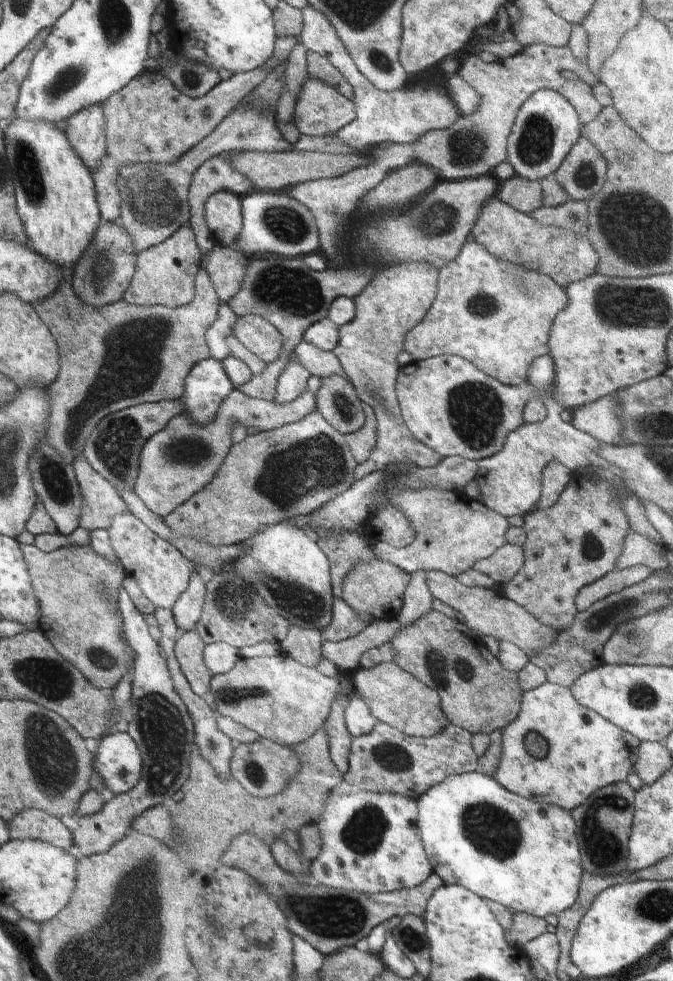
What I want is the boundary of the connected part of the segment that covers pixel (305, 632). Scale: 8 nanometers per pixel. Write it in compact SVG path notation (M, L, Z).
M291 625L286 638L279 643L282 654L305 667L314 667L323 657L321 644L323 633L316 629Z

